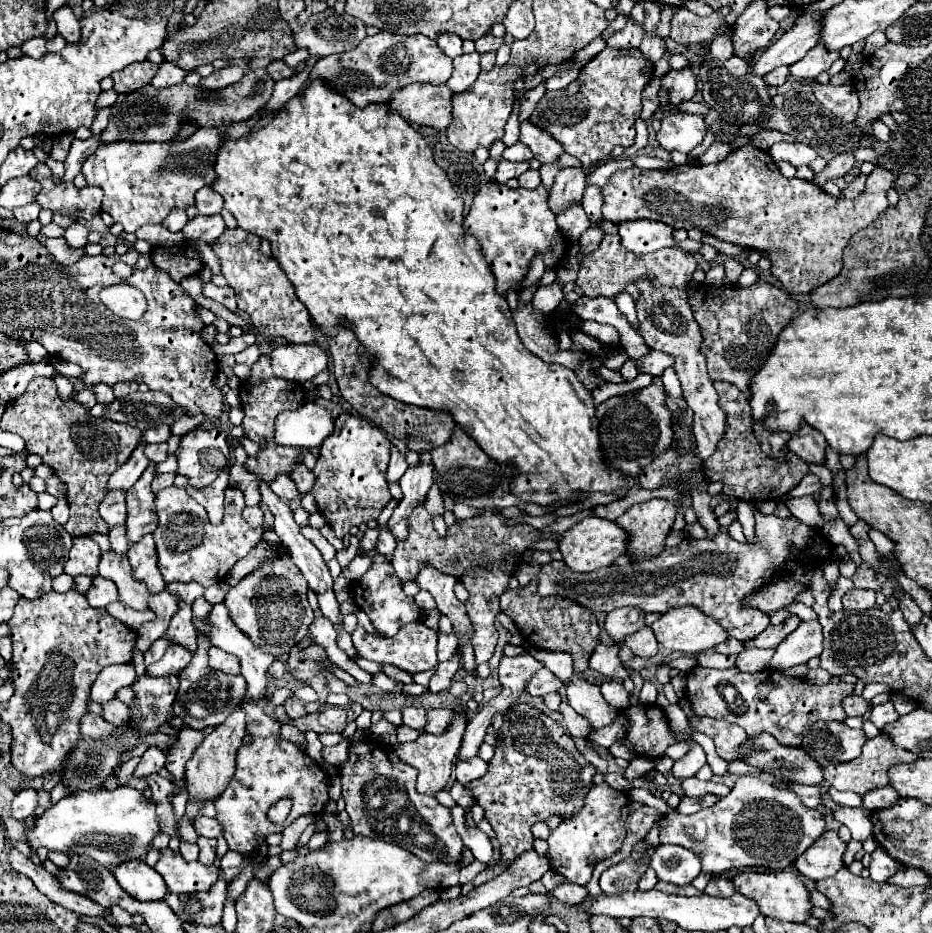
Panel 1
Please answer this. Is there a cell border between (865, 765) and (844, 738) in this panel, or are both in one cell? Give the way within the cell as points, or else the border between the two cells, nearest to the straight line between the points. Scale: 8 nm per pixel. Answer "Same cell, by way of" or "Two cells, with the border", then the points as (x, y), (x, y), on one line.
Two cells, with the border (821, 766), (830, 765), (831, 763), (844, 763), (847, 761), (852, 761), (853, 759), (857, 759), (857, 757), (861, 756), (863, 745), (868, 740)

